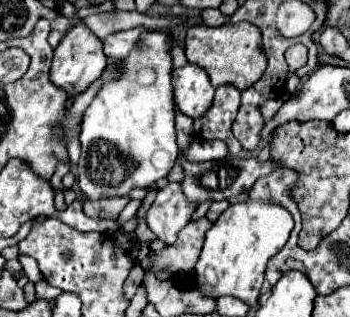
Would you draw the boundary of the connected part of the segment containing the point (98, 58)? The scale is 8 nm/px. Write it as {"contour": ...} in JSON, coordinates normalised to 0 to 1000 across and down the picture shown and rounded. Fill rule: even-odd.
{"contour":[[[220,76],[220,82],[209,82],[186,107],[186,120],[157,151],[157,177],[151,177],[140,252],[163,278],[186,284],[197,297],[197,315],[209,315],[214,303],[237,297],[254,278],[254,265],[271,259],[294,233],[300,208],[306,208],[306,183],[294,170],[294,139],[283,132],[283,120],[243,76]]]}

